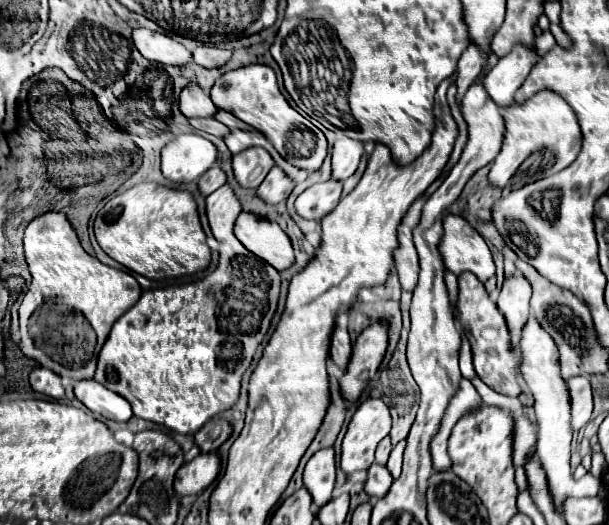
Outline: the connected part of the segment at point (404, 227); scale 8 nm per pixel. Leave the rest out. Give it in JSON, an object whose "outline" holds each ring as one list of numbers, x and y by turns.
{"outline":[[447,175,439,177,419,199,413,201,413,205,409,207,409,211,407,211,407,215,403,217,401,225,397,227,399,247,395,249,393,257,395,257,395,269,397,269,397,273,399,273,401,287,407,289,407,291,413,291,413,289,415,289,417,275,419,275,419,259,417,259,417,251,415,251,415,245,413,245,413,239,411,239,411,229,419,223,419,215,421,215,421,209,423,209,425,201,431,197,431,193,437,191,437,187,441,185,441,181,443,181,445,177,447,177]]}

